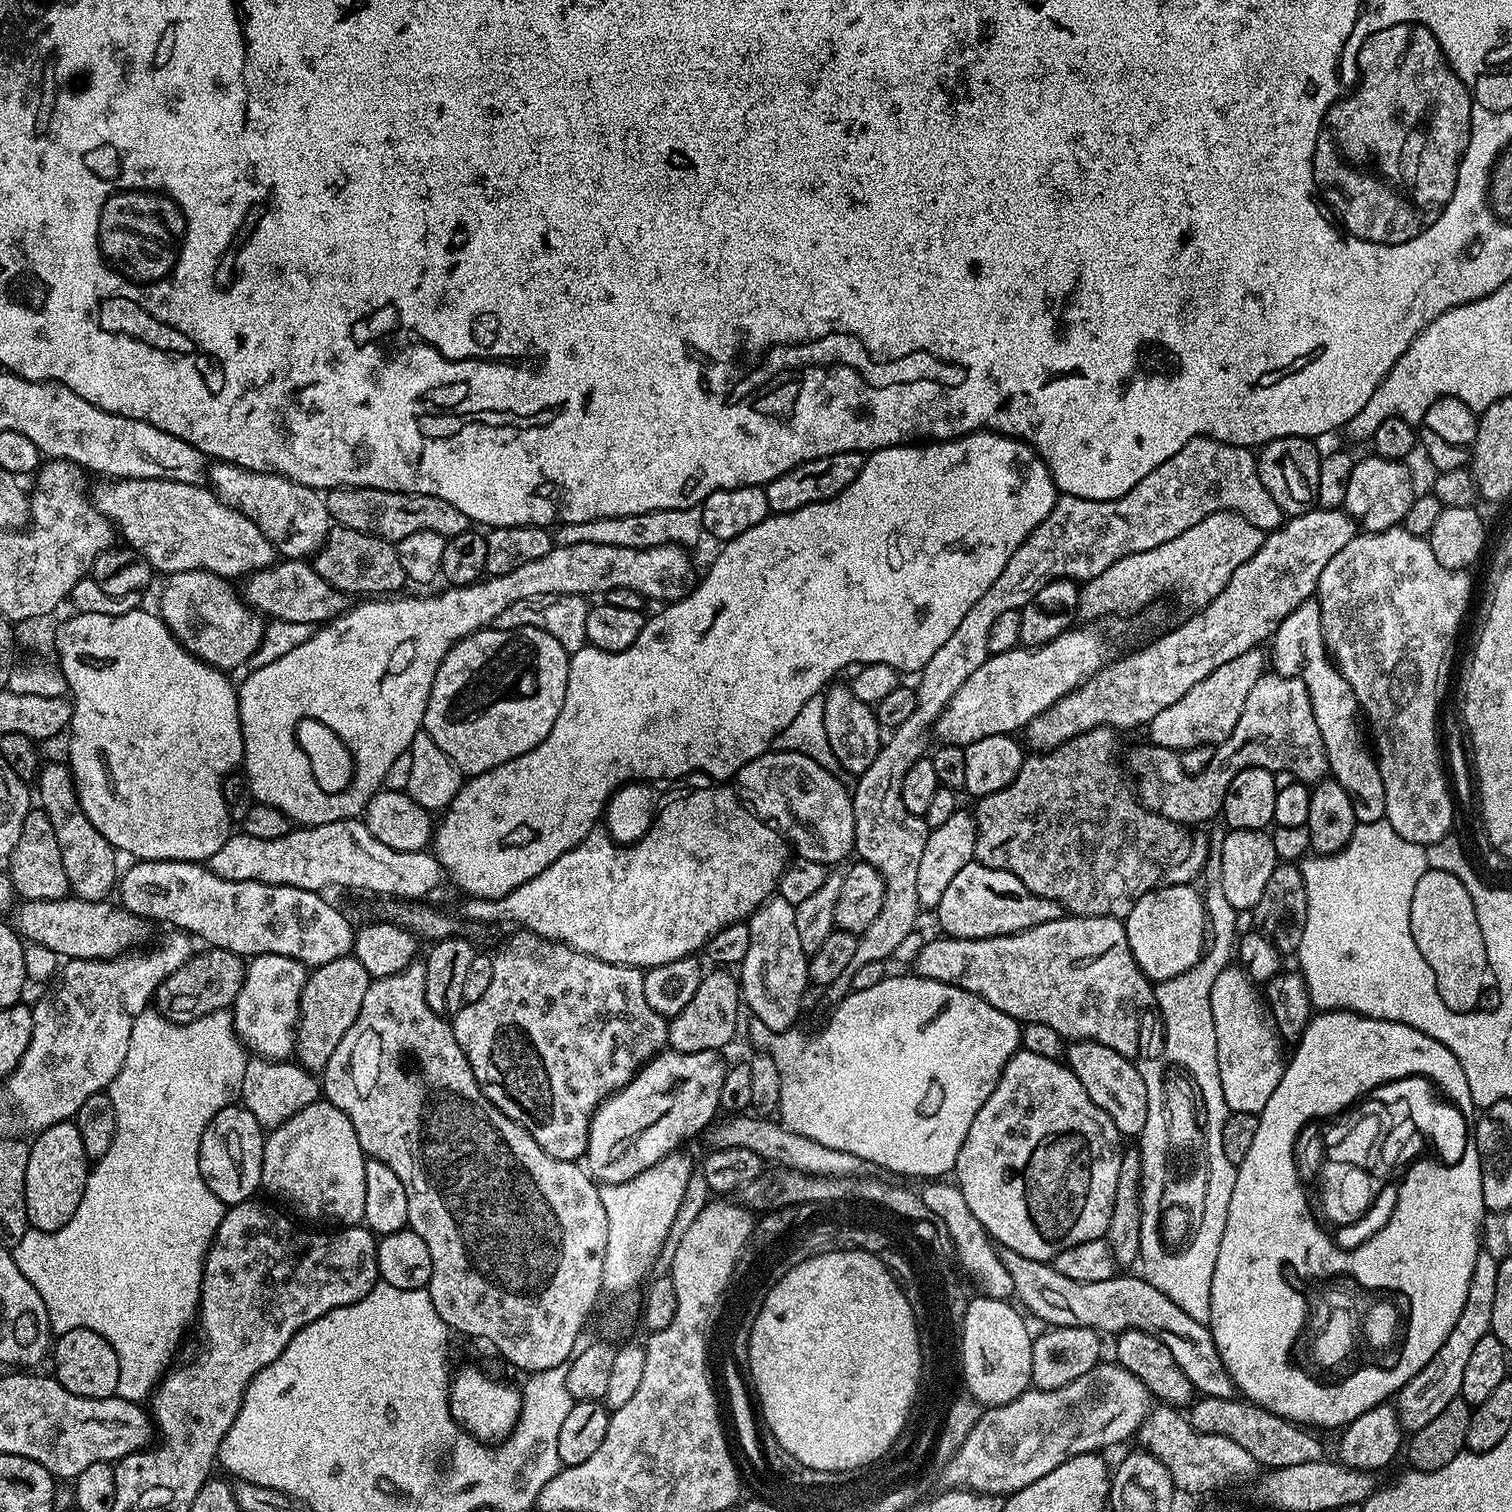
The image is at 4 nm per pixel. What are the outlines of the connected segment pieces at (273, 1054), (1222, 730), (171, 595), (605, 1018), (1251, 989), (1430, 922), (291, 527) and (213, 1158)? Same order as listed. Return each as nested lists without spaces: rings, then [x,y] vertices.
[[[262,954],[247,961],[242,990],[238,990],[230,1011],[236,1035],[249,1053],[266,1060],[288,1060],[295,1053],[300,999],[308,974],[304,963],[282,954]]]
[[[1251,648],[1246,654],[1238,654],[1238,658],[1226,662],[1226,666],[1218,666],[1214,674],[1206,674],[1206,678],[1202,678],[1198,686],[1186,690],[1178,702],[1166,706],[1166,710],[1160,711],[1147,725],[1151,743],[1183,750],[1203,744],[1215,746],[1230,738],[1234,726],[1238,726],[1238,718],[1242,718],[1242,706],[1246,706],[1250,686],[1254,686],[1266,671],[1266,656],[1262,653],[1260,648]]]
[[[186,570],[174,572],[167,577],[164,589],[160,592],[160,608],[158,615],[166,627],[172,631],[172,637],[190,654],[197,656],[202,662],[221,670],[233,670],[247,665],[252,655],[262,642],[265,621],[253,609],[244,603],[243,595],[231,588],[225,577],[206,570]]]
[[[516,930],[516,933],[501,946],[500,953],[492,956],[492,965],[494,975],[490,978],[490,987],[486,994],[482,994],[478,1002],[470,1002],[455,1009],[450,1020],[454,1038],[458,1038],[458,1046],[462,1046],[462,1054],[466,1054],[470,1062],[482,1094],[486,1094],[486,1098],[490,1098],[490,1102],[498,1106],[502,1114],[506,1114],[506,1118],[518,1122],[518,1126],[528,1131],[530,1138],[534,1138],[534,1142],[538,1142],[538,1146],[542,1146],[546,1154],[559,1160],[579,1161],[588,1151],[590,1122],[600,1104],[619,1088],[625,1088],[653,1056],[665,1051],[668,1042],[668,1020],[657,1014],[650,1006],[650,1002],[646,1002],[644,972],[641,969],[631,968],[625,964],[602,962],[593,956],[575,952],[565,944],[543,940],[535,932]]]
[[[1229,966],[1214,978],[1211,1006],[1214,1010],[1214,1038],[1218,1046],[1218,1078],[1222,1078],[1226,1106],[1229,1112],[1259,1114],[1266,1102],[1270,1102],[1270,1094],[1278,1090],[1286,1063],[1285,1045],[1268,1009],[1267,999],[1243,968]]]
[[[1429,868],[1422,878],[1418,878],[1414,898],[1410,900],[1410,934],[1414,934],[1414,942],[1418,942],[1422,958],[1426,958],[1426,966],[1434,970],[1434,982],[1438,986],[1438,994],[1442,994],[1442,1002],[1446,1002],[1446,1006],[1455,1012],[1477,1011],[1484,996],[1484,979],[1490,976],[1486,942],[1482,938],[1482,926],[1478,926],[1478,914],[1474,914],[1474,902],[1466,886],[1458,882],[1454,874]]]
[[[216,462],[210,468],[210,487],[226,506],[246,514],[266,534],[268,541],[284,558],[311,558],[328,536],[328,501],[315,488],[307,488],[270,472],[251,472],[237,464]]]
[[[239,1103],[218,1110],[202,1134],[198,1150],[198,1166],[206,1186],[210,1186],[217,1198],[226,1206],[246,1204],[253,1199],[262,1185],[262,1154],[264,1153],[265,1129],[261,1128],[258,1118],[250,1114]]]

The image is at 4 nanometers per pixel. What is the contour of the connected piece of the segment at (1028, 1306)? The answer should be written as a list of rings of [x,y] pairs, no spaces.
[[[1013,1248],[999,1251],[1003,1265],[1013,1279],[1013,1295],[1024,1304],[1023,1309],[1032,1312],[1049,1327],[1092,1328],[1102,1334],[1119,1334],[1126,1329],[1142,1330],[1158,1338],[1158,1342],[1170,1348],[1171,1354],[1201,1397],[1233,1398],[1236,1384],[1224,1369],[1222,1358],[1214,1346],[1212,1329],[1194,1322],[1166,1294],[1150,1285],[1144,1277],[1117,1274],[1103,1282],[1075,1282],[1059,1274],[1055,1265],[1036,1260]]]

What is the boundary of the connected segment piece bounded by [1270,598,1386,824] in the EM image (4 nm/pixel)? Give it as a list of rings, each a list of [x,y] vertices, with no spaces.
[[[1315,598],[1302,602],[1298,610],[1286,614],[1286,618],[1272,635],[1270,647],[1270,664],[1275,672],[1279,676],[1297,676],[1306,686],[1310,694],[1310,706],[1314,706],[1314,720],[1318,722],[1318,730],[1326,746],[1331,779],[1339,782],[1342,790],[1350,794],[1357,821],[1369,824],[1383,820],[1386,794],[1382,786],[1380,767],[1376,765],[1373,749],[1358,719],[1354,690],[1350,682],[1346,682],[1344,675],[1336,669],[1332,657],[1328,654],[1328,647],[1324,645],[1320,604]]]

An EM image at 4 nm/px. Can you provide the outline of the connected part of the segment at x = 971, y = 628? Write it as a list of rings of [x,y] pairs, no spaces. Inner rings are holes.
[[[1196,436],[1190,442],[1186,442],[1186,446],[1182,446],[1182,450],[1178,450],[1178,454],[1174,454],[1174,458],[1166,458],[1166,462],[1162,462],[1162,466],[1150,470],[1150,474],[1146,474],[1146,478],[1142,478],[1142,482],[1138,482],[1138,486],[1134,486],[1134,490],[1122,494],[1122,498],[1114,498],[1113,500],[1087,500],[1086,498],[1078,498],[1077,496],[1061,495],[1056,501],[1054,510],[1050,510],[1050,514],[1047,518],[1027,536],[1022,542],[1022,546],[1018,546],[1018,550],[1014,550],[1010,562],[1006,562],[1006,570],[1002,570],[1002,574],[998,574],[998,579],[995,580],[994,586],[990,586],[990,590],[986,590],[986,594],[982,594],[982,598],[978,598],[978,602],[974,602],[974,606],[970,606],[970,611],[967,612],[966,618],[962,618],[958,630],[954,630],[954,634],[950,634],[950,638],[946,638],[946,643],[940,647],[938,654],[934,654],[934,658],[930,658],[930,662],[926,662],[926,666],[918,673],[920,685],[916,684],[914,688],[917,696],[916,709],[913,714],[910,715],[910,718],[906,719],[906,722],[902,722],[900,726],[895,728],[891,735],[889,735],[892,736],[889,740],[887,737],[887,739],[881,743],[880,752],[874,758],[874,762],[870,762],[868,769],[855,781],[856,789],[854,787],[851,789],[850,795],[852,805],[854,806],[854,834],[856,835],[854,852],[863,863],[874,866],[878,870],[878,874],[882,874],[882,878],[884,879],[884,897],[882,898],[882,910],[878,910],[878,918],[874,918],[874,922],[870,922],[870,926],[866,926],[866,930],[859,933],[858,950],[854,950],[854,959],[851,960],[848,971],[843,972],[833,984],[828,985],[826,995],[829,996],[829,1001],[835,1002],[848,995],[852,986],[851,972],[858,970],[858,966],[866,966],[866,962],[874,962],[875,960],[887,961],[889,959],[888,956],[894,955],[895,952],[903,946],[904,939],[915,930],[916,919],[922,915],[922,909],[918,902],[918,861],[922,858],[922,850],[926,850],[926,838],[928,837],[930,829],[928,823],[924,821],[924,817],[915,816],[914,814],[910,814],[910,810],[906,810],[906,806],[902,802],[902,782],[906,778],[910,766],[917,764],[925,753],[929,751],[928,736],[930,740],[930,733],[933,731],[936,720],[942,714],[944,707],[950,702],[950,698],[954,698],[958,686],[962,686],[962,682],[966,682],[966,678],[970,678],[970,674],[974,674],[974,670],[978,670],[978,666],[982,666],[982,662],[988,660],[990,655],[988,651],[990,626],[994,626],[995,620],[997,620],[1001,614],[1006,614],[1006,610],[1010,610],[1011,608],[1017,610],[1025,608],[1034,598],[1034,594],[1038,594],[1038,590],[1042,590],[1042,586],[1046,586],[1055,580],[1075,580],[1077,582],[1093,580],[1098,574],[1102,574],[1102,570],[1114,566],[1114,562],[1118,562],[1124,556],[1138,554],[1142,550],[1154,550],[1154,546],[1162,546],[1162,542],[1170,542],[1170,538],[1178,538],[1178,534],[1190,530],[1190,526],[1198,526],[1198,522],[1202,522],[1202,518],[1206,518],[1215,512],[1239,512],[1242,518],[1246,518],[1246,522],[1250,522],[1250,526],[1258,526],[1258,530],[1262,530],[1266,534],[1276,531],[1276,529],[1284,523],[1286,513],[1278,506],[1278,502],[1274,502],[1274,498],[1270,498],[1266,486],[1262,486],[1262,478],[1258,478],[1256,461],[1257,457],[1247,448],[1239,448],[1236,444],[1224,444],[1221,440],[1210,439],[1209,436]]]

